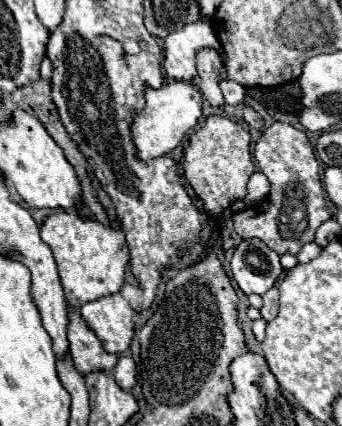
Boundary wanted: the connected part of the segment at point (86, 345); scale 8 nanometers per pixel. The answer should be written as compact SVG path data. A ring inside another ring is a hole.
M69 313L69 343L71 343L71 357L73 357L73 365L81 375L93 373L93 371L105 371L111 373L115 363L117 363L117 355L107 353L101 345L99 339L95 337L95 333L91 333L91 329L87 329L85 321L79 317L79 313Z

